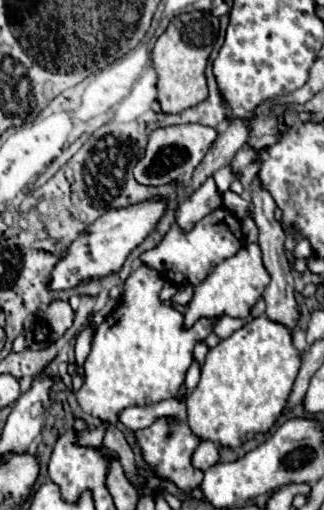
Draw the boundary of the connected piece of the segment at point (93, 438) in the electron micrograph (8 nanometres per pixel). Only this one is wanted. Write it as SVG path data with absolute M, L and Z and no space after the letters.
M102 424L94 430L88 430L88 432L76 432L78 436L78 444L84 444L84 446L102 446L102 438L104 438L104 432L106 432L108 424Z

